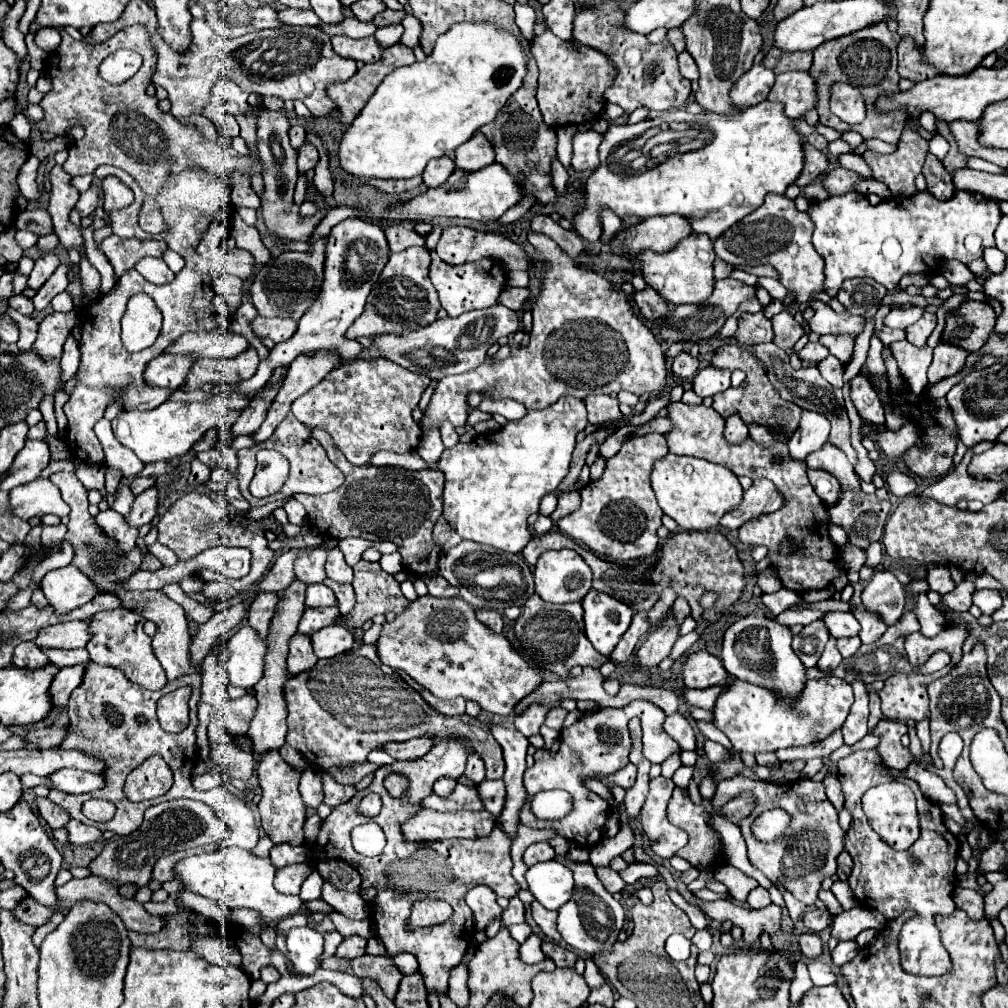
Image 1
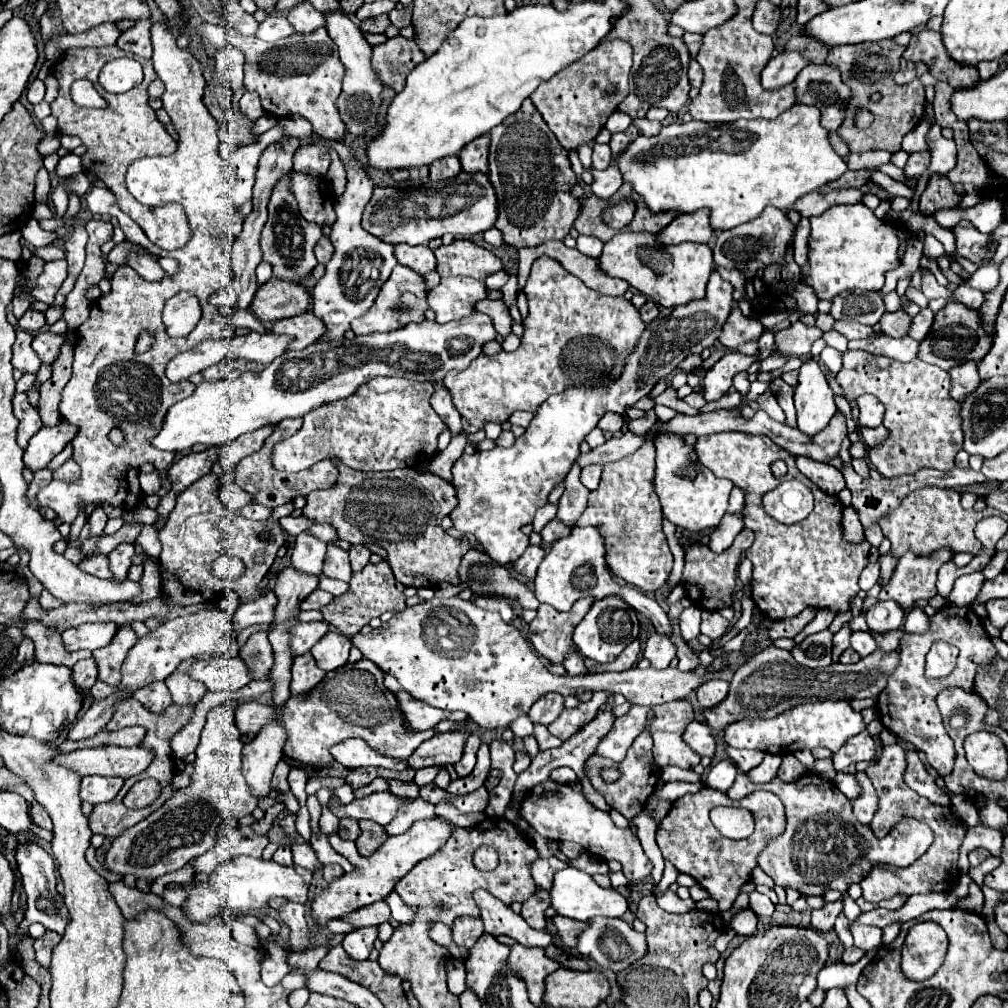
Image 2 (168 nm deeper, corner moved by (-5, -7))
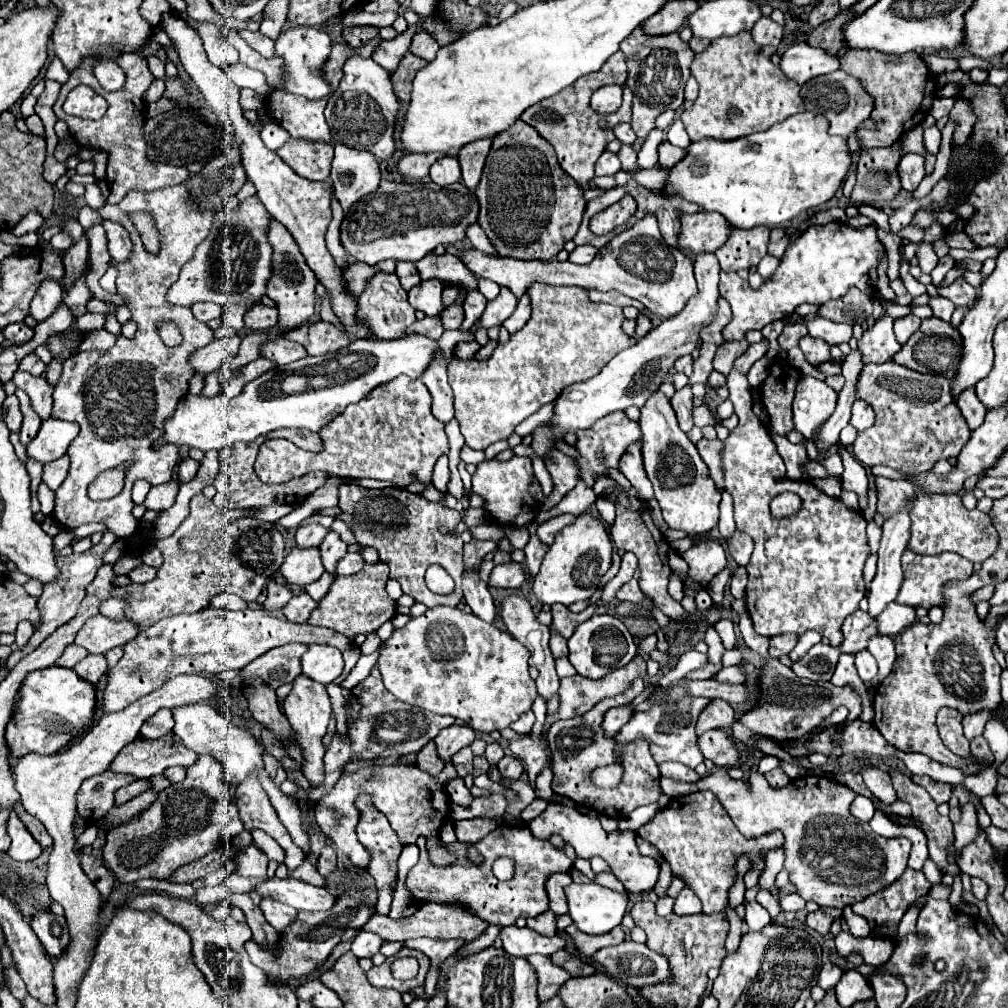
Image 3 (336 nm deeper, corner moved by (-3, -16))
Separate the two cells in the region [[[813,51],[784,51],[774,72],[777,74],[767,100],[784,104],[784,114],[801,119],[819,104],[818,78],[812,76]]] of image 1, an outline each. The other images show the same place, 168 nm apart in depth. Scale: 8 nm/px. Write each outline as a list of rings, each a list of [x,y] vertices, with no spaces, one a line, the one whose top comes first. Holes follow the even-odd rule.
[[[784,51],[782,58],[778,60],[774,72],[778,75],[787,71],[810,71],[813,64],[813,51]]]
[[[787,71],[777,75],[767,100],[784,104],[784,114],[801,119],[819,104],[818,78],[811,71]]]

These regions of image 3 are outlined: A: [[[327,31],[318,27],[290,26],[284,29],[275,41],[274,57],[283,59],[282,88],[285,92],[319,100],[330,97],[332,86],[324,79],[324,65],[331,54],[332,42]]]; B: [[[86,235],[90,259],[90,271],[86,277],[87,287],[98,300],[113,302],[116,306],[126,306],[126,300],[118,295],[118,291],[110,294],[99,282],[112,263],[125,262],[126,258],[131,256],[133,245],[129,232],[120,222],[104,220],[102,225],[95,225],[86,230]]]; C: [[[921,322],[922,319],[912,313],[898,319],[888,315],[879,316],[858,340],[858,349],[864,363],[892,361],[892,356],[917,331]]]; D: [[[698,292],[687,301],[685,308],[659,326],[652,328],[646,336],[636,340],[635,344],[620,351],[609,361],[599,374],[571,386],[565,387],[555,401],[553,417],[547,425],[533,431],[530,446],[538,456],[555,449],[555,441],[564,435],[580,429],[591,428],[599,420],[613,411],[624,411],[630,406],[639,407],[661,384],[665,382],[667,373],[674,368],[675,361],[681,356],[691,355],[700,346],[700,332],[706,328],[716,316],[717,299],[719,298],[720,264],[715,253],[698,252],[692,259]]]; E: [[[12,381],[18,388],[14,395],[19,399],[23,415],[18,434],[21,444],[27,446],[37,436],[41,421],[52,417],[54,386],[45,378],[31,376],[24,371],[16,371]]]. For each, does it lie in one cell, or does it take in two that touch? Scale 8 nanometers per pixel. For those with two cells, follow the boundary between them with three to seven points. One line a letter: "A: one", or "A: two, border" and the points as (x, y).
A: one
B: two, border (102, 225), (101, 227), (105, 232), (107, 240), (108, 254), (112, 262)
C: two, border (894, 319), (893, 333), (901, 344)
D: one
E: two, border (18, 389), (20, 388), (26, 394), (32, 409), (41, 420)

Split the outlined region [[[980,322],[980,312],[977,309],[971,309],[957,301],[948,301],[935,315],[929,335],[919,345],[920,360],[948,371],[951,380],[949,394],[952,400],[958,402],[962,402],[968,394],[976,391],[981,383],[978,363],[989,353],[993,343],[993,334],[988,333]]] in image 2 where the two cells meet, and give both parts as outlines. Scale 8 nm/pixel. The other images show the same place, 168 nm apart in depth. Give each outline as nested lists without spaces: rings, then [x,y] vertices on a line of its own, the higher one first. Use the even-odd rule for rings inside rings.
[[[948,301],[947,305],[935,315],[929,335],[919,345],[918,358],[944,371],[968,361],[980,363],[991,350],[993,343],[993,334],[988,333],[980,322],[980,312],[977,309],[971,309],[957,301]]]
[[[975,361],[953,366],[948,370],[948,373],[951,380],[949,394],[952,400],[958,402],[962,402],[968,394],[976,391],[982,380],[978,372],[978,364]]]

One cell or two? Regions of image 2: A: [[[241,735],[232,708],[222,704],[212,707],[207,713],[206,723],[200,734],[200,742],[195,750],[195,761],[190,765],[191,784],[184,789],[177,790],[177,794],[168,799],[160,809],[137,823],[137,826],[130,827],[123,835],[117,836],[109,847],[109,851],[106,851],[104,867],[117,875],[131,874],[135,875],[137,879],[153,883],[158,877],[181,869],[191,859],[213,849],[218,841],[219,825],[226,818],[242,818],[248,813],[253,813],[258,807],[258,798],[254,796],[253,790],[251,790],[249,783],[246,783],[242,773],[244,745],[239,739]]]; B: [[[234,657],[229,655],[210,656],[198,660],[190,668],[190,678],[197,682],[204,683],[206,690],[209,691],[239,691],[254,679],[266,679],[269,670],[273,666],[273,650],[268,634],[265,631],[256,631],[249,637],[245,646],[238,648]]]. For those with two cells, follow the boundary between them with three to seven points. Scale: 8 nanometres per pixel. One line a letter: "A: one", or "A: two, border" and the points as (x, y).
A: one
B: two, border (236, 654), (245, 663), (253, 679)

